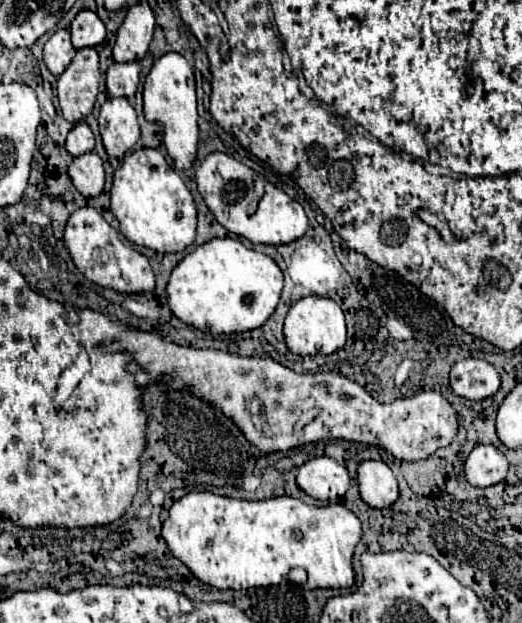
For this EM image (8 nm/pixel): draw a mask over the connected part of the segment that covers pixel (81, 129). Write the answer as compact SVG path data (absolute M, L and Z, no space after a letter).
M77 122L71 132L67 134L67 152L71 156L81 156L85 152L91 152L95 146L93 132L87 126L87 122Z

